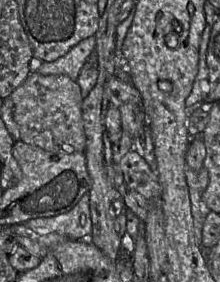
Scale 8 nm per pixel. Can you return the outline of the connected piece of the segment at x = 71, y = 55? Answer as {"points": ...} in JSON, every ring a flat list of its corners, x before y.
{"points":[[88,37,53,62,34,63,34,71,41,75,66,75,76,81,82,67,95,52,95,47,95,37]]}

